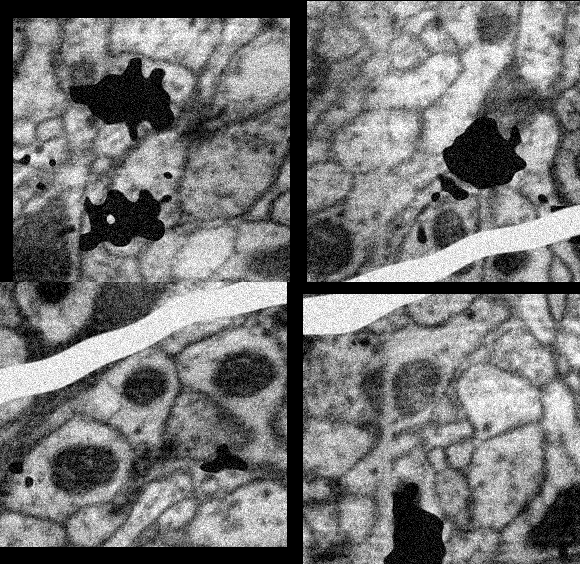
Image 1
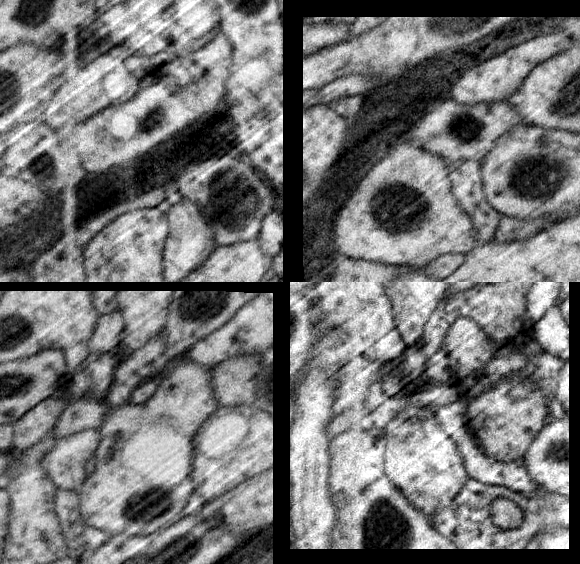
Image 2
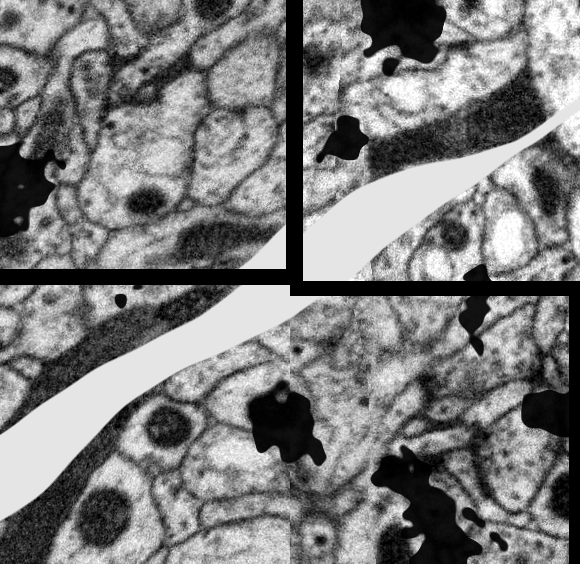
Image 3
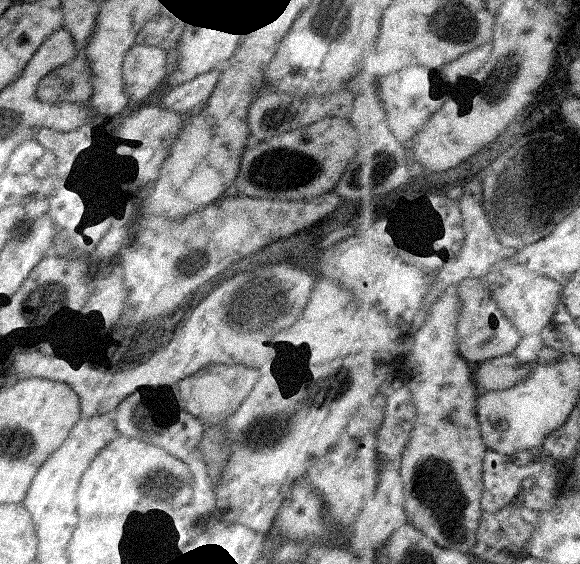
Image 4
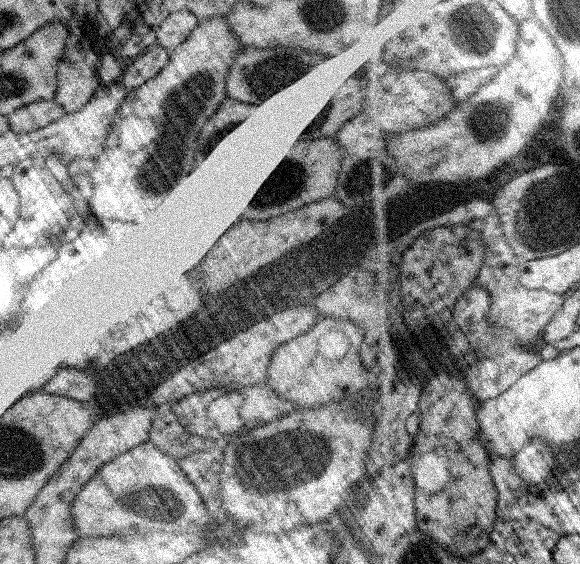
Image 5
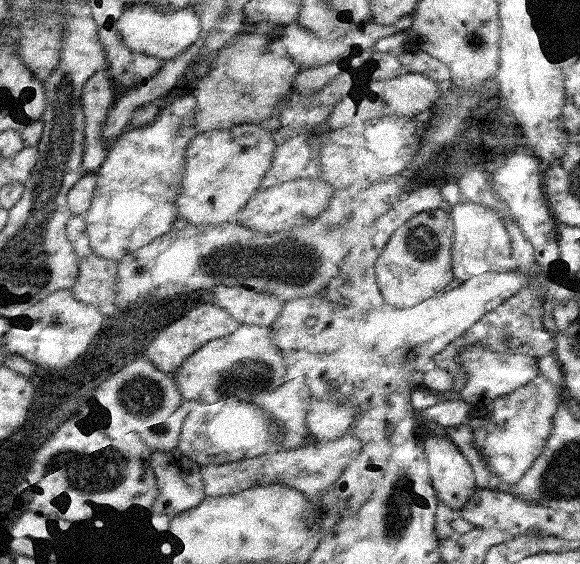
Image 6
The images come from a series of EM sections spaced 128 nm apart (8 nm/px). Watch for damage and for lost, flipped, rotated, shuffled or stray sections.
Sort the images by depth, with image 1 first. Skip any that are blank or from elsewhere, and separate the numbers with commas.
1, 6, 3, 2, 5, 4

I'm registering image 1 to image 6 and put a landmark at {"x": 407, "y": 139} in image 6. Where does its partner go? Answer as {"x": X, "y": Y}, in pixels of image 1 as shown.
{"x": 430, "y": 123}

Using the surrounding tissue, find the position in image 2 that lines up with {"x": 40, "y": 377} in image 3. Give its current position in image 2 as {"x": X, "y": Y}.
{"x": 356, "y": 113}

